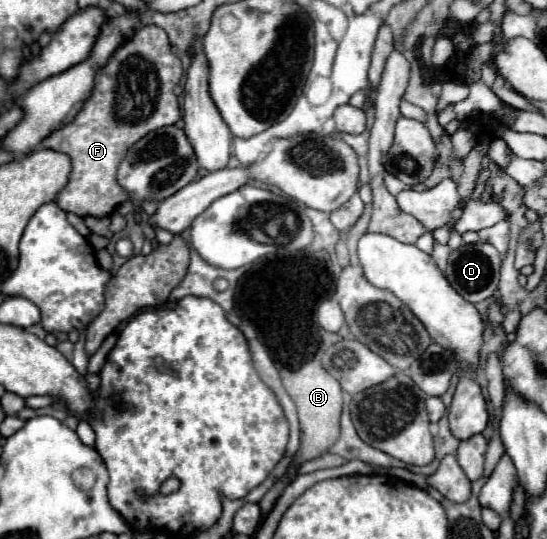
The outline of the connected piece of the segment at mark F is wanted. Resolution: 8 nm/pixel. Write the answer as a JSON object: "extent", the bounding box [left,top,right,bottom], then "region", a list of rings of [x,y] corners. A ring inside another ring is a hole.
{"extent":[40,24,182,216],"region":[[[140,24],[134,34],[116,48],[108,62],[96,72],[94,90],[78,116],[40,142],[40,148],[64,152],[72,158],[70,182],[56,198],[56,204],[64,212],[110,216],[122,202],[128,202],[128,192],[116,184],[120,160],[124,160],[128,148],[148,132],[170,126],[180,118],[180,104],[172,90],[180,82],[182,72],[182,62],[172,52],[168,34],[160,26]]]}

